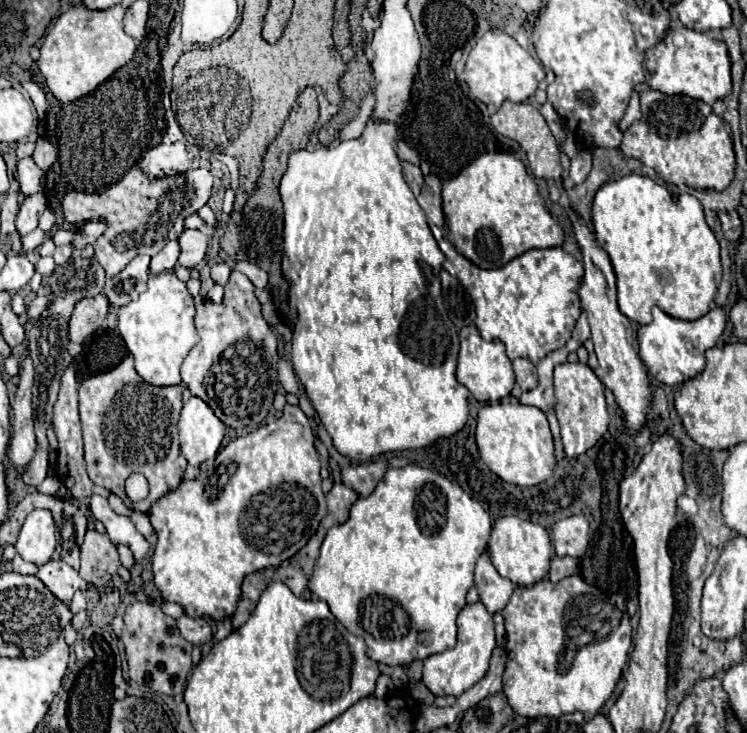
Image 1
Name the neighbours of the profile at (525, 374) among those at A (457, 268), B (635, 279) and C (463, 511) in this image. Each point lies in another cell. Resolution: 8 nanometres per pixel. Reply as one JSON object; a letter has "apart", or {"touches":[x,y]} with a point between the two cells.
{"A":{"touches":[525,357]},"B":"apart","C":"apart"}

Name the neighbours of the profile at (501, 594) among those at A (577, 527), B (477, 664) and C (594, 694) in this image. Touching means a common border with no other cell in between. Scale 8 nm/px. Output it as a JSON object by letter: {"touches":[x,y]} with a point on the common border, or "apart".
{"A":"apart","B":{"touches":[485,607]},"C":{"touches":[508,600]}}

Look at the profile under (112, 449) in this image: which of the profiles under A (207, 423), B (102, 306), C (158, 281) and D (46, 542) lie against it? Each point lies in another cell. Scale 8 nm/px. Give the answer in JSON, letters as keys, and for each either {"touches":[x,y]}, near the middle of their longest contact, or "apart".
{"A":{"touches":[178,430]},"B":{"touches":[90,336]},"C":{"touches":[136,370]},"D":"apart"}

